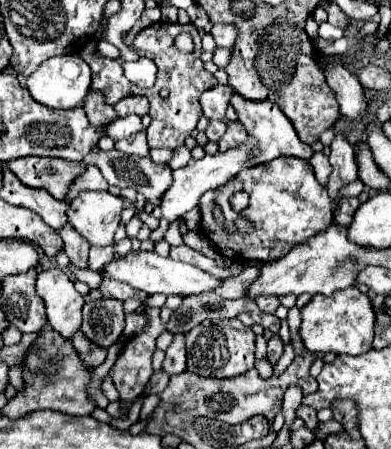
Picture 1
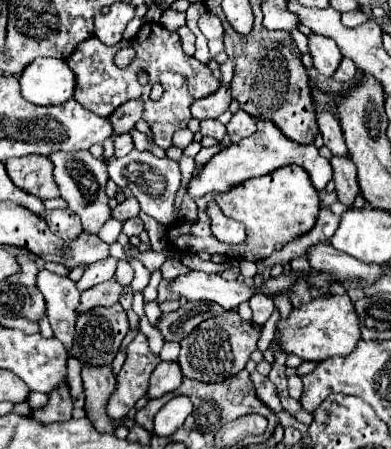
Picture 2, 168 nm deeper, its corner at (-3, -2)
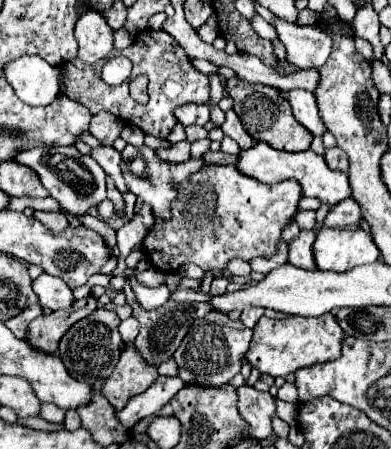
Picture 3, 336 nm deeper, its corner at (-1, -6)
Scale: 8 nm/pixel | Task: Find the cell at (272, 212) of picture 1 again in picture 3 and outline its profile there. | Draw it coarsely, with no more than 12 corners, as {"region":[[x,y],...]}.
{"region":[[206,164],[142,240],[162,272],[276,252],[294,180]]}

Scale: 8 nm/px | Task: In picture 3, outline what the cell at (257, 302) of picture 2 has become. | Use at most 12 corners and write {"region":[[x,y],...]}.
{"region":[[262,308],[244,310],[240,320],[254,328],[256,320],[264,314]]}

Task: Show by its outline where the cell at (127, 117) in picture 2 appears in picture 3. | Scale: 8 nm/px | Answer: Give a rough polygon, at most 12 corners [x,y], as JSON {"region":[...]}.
{"region":[[110,112],[90,120],[90,134],[110,146],[122,132],[122,120]]}

